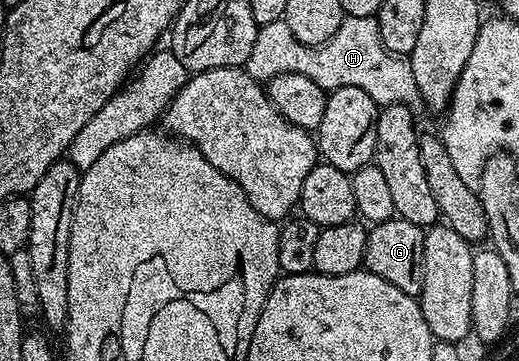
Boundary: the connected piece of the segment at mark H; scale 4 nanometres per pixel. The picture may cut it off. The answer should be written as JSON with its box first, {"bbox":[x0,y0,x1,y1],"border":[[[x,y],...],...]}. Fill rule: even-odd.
{"bbox":[244,16,420,106],"border":[[[347,16],[340,30],[336,30],[336,34],[323,44],[300,42],[296,34],[288,30],[288,22],[284,18],[268,22],[259,27],[256,46],[252,46],[252,54],[248,54],[244,71],[259,82],[269,82],[284,74],[304,74],[304,78],[312,78],[316,86],[327,90],[356,86],[380,106],[414,106],[420,100],[409,59],[395,56],[383,46],[378,21],[373,16]]]}

